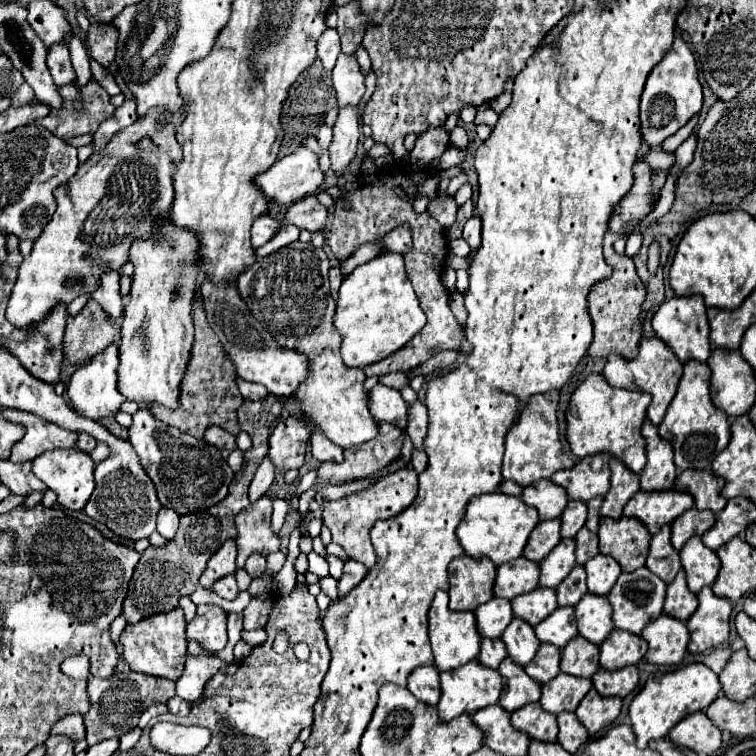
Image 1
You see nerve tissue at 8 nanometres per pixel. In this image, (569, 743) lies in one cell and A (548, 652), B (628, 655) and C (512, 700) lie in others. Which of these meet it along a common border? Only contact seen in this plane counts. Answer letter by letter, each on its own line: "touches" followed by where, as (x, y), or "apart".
A: apart
B: apart
C: apart

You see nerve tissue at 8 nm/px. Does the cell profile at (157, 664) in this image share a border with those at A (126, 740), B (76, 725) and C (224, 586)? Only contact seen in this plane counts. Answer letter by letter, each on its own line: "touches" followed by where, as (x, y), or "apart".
A: apart
B: apart
C: apart

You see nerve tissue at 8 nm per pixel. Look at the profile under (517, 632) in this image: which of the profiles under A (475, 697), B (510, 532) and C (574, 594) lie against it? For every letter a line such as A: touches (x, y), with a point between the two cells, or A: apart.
A: apart
B: apart
C: apart

